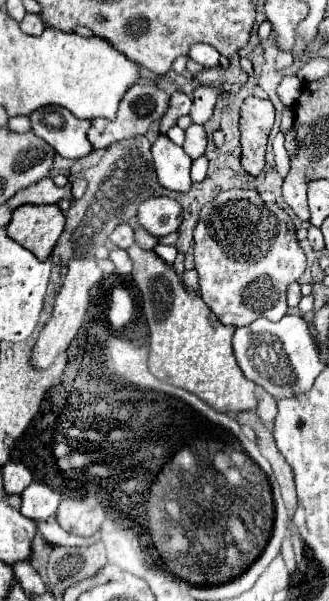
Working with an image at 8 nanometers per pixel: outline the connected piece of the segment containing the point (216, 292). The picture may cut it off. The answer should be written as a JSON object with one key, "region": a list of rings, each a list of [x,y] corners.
{"region":[[[226,190],[200,210],[194,228],[194,260],[200,282],[200,296],[222,324],[246,326],[266,316],[280,320],[286,314],[286,286],[296,282],[306,268],[306,256],[296,240],[292,218],[276,204],[264,202],[256,190]]]}

